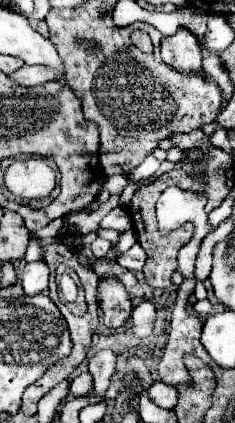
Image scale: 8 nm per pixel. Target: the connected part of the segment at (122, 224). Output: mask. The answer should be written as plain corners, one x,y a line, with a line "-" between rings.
113,208
103,220
101,220
101,228
113,228
117,232
127,232
133,228
133,220
127,208

